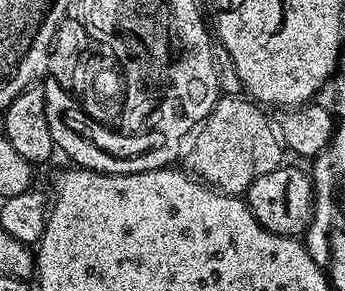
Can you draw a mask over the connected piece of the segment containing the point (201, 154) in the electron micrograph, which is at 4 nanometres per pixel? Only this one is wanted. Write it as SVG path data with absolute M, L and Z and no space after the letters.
M218 96L215 107L205 116L197 142L186 159L184 168L194 178L222 192L243 195L267 171L275 171L283 164L283 146L272 120L268 121L262 110L248 96Z

